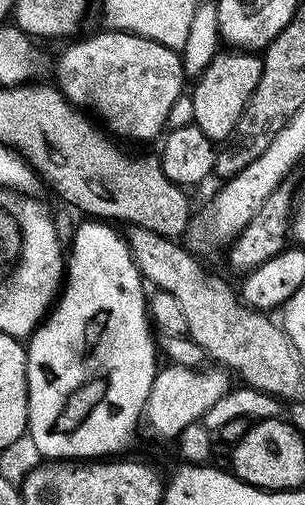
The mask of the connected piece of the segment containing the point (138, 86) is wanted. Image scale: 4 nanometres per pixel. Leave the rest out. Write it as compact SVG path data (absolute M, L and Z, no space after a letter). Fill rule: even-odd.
M104 32L108 33L88 37L70 46L57 59L60 92L73 105L95 114L106 126L107 132L117 138L125 137L128 141L159 138L169 124L174 103L185 92L181 54L136 33Z

